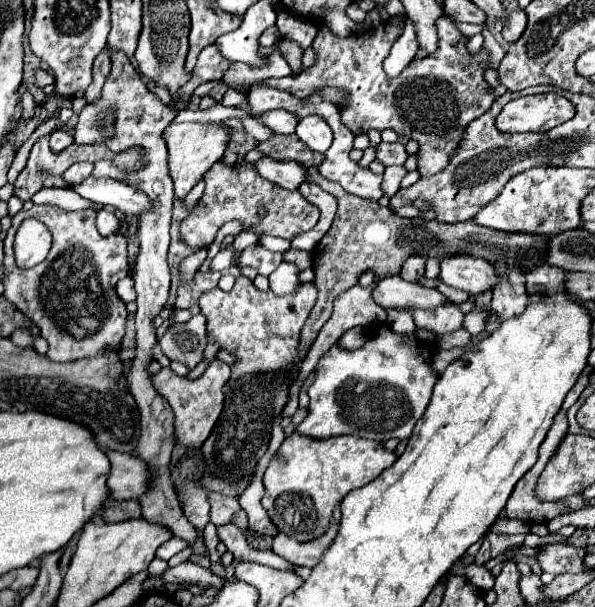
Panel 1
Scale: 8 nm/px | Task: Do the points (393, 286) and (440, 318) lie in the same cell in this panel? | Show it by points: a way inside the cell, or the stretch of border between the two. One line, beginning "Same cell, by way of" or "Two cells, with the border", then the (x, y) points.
Two cells, with the border (406, 309), (426, 309), (429, 311), (434, 311), (435, 309), (438, 309), (439, 307), (442, 307), (443, 305), (449, 303)

